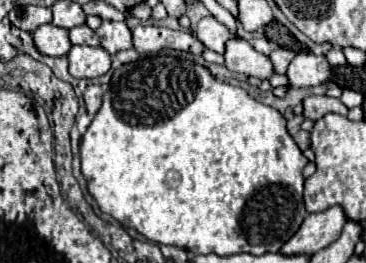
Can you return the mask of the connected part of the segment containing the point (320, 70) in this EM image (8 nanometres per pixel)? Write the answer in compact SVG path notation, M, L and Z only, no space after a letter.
M313 52L297 54L289 68L287 78L291 88L305 88L305 86L319 86L331 76L331 68L325 56L315 56Z

